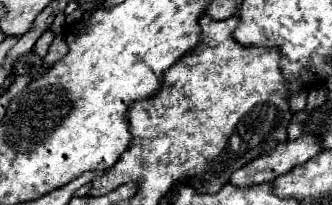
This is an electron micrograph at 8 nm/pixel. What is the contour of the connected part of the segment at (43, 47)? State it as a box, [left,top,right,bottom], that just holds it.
[34,30,54,56]

